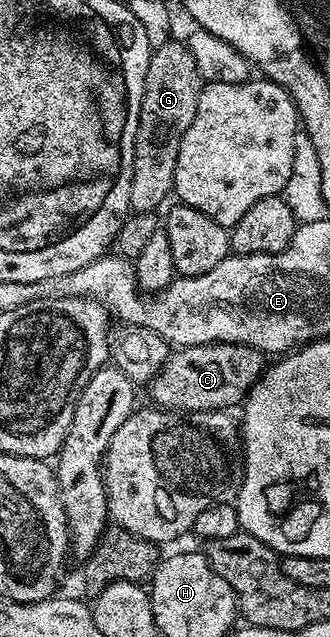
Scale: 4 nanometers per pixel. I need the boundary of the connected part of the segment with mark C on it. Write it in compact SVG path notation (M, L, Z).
M197 344L171 351L156 375L148 381L155 405L172 412L217 412L241 405L262 378L267 357L247 344Z

